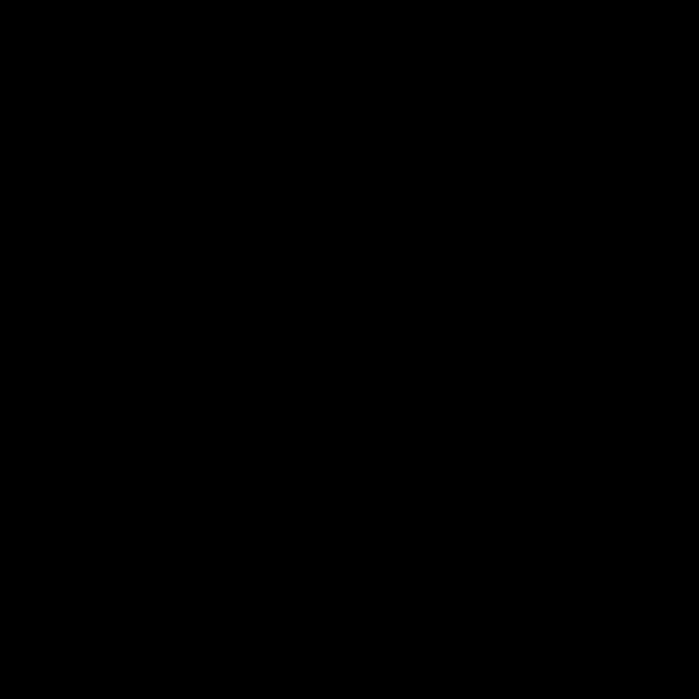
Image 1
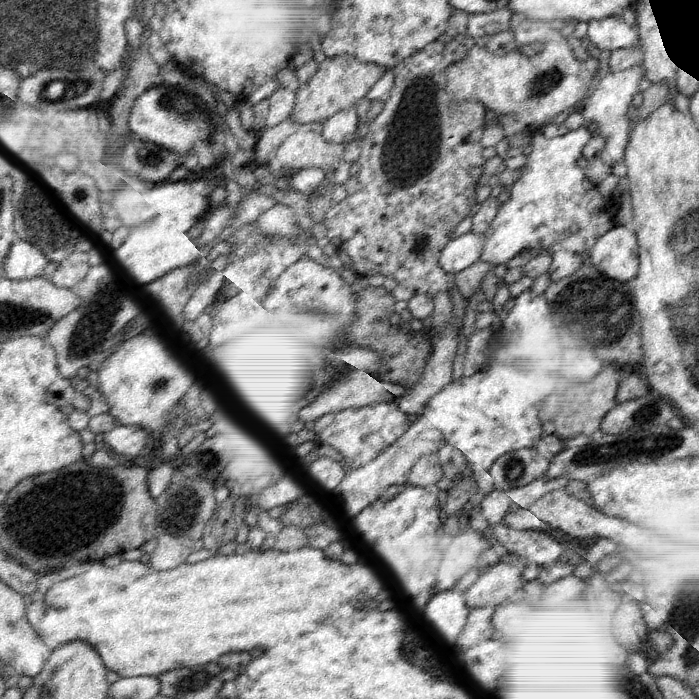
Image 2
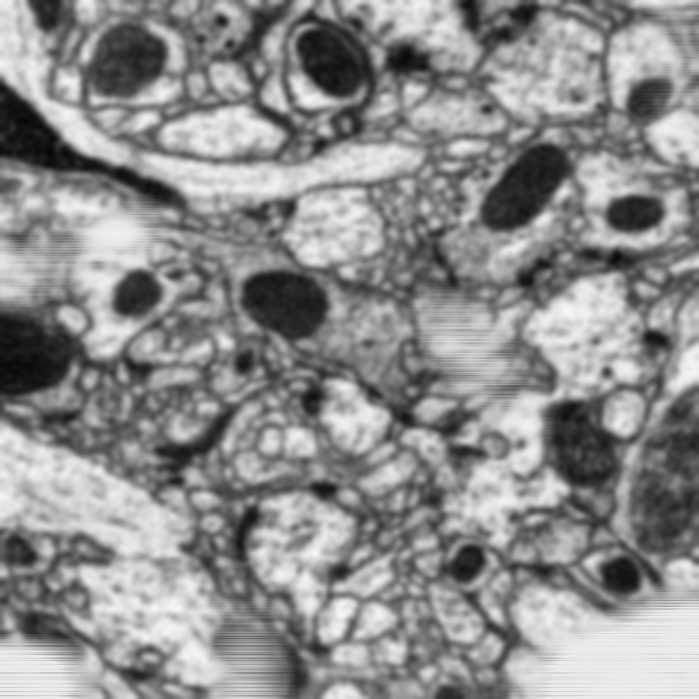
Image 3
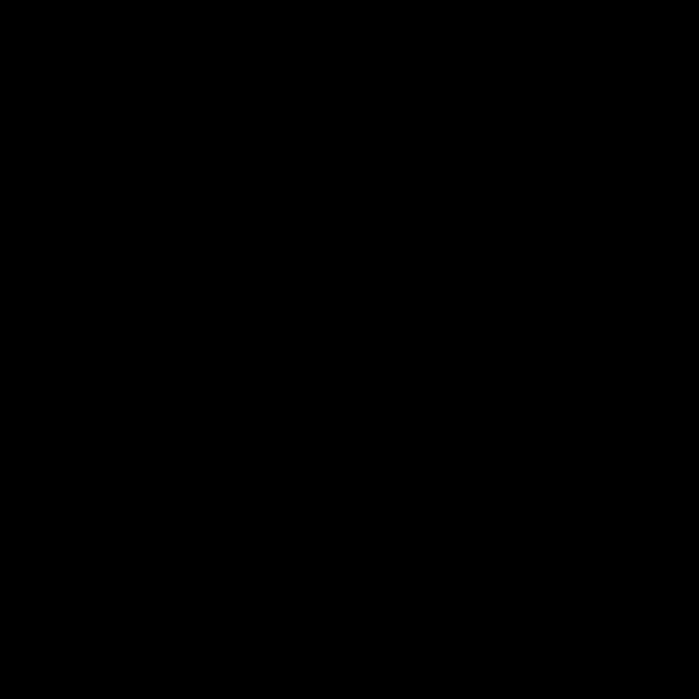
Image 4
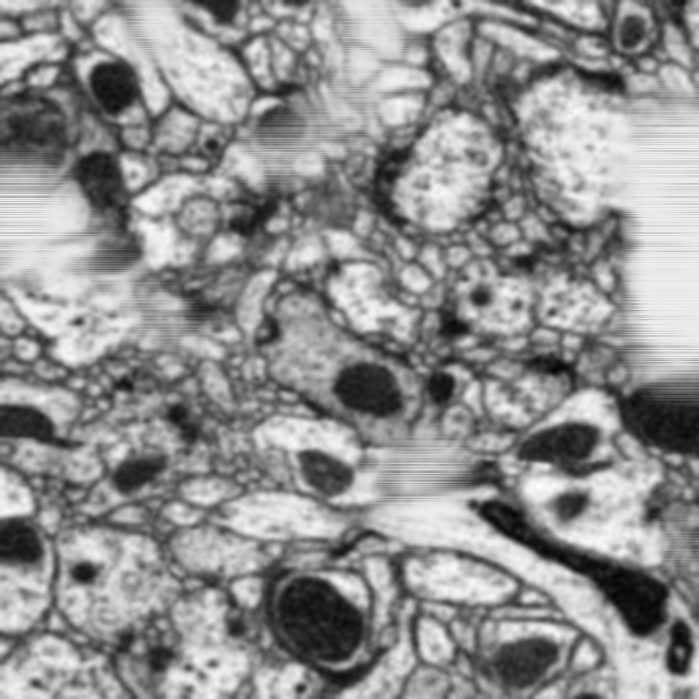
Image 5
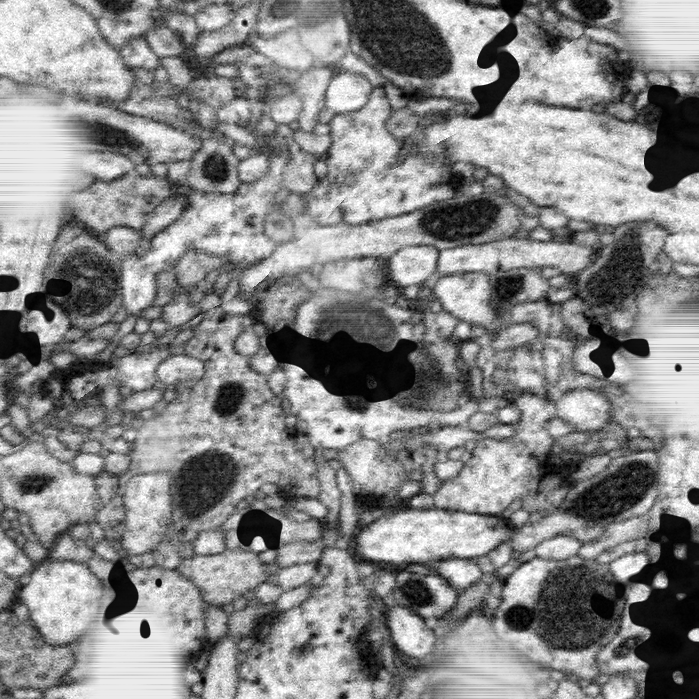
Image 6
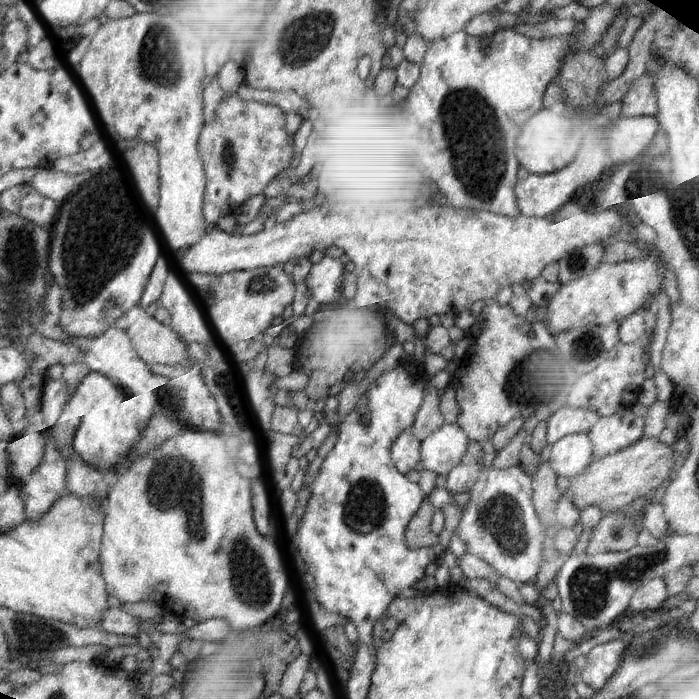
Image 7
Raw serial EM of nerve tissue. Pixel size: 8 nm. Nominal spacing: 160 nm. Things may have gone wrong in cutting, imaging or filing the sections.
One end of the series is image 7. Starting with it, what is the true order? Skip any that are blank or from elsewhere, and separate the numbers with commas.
7, 5, 3, 2, 6

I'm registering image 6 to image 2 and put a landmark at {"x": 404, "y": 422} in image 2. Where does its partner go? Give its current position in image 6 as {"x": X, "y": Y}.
{"x": 330, "y": 271}

